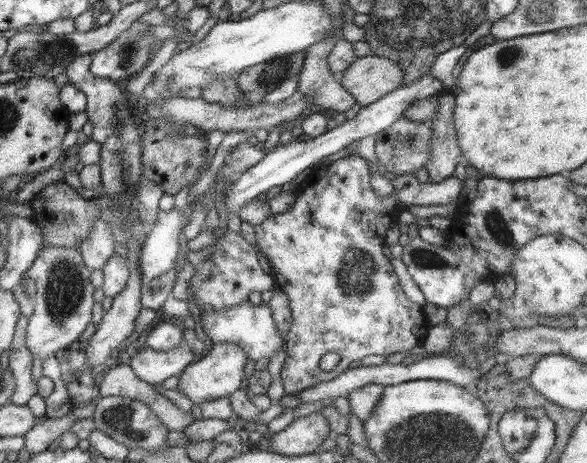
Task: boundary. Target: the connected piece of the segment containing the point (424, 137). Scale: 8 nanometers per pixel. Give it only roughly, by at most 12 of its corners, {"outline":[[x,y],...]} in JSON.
{"outline":[[400,117],[374,136],[386,175],[415,174],[432,130]]}

